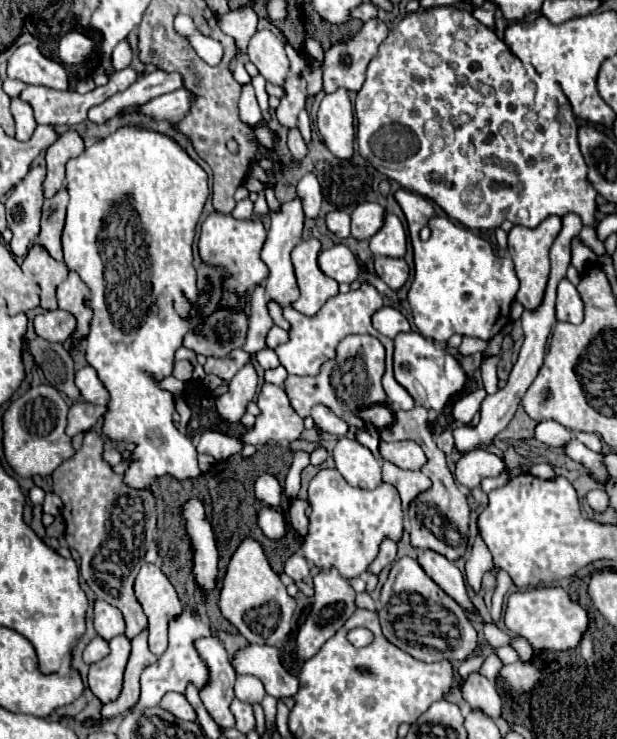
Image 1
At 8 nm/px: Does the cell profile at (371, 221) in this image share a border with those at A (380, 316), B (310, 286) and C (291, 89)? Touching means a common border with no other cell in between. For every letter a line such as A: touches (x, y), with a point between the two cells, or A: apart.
A: apart
B: apart
C: apart

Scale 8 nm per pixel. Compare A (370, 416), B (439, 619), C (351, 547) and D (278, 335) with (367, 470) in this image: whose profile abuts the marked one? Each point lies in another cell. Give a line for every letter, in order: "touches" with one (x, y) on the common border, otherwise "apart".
A: apart
B: apart
C: touches (352, 485)
D: apart

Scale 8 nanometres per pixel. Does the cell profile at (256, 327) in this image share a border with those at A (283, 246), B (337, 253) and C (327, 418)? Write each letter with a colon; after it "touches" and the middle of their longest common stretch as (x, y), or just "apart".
A: touches (265, 291)
B: apart
C: apart

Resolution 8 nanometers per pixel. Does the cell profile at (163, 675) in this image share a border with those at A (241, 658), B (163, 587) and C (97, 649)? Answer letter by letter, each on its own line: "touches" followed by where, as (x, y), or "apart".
A: apart
B: touches (168, 632)
C: apart

